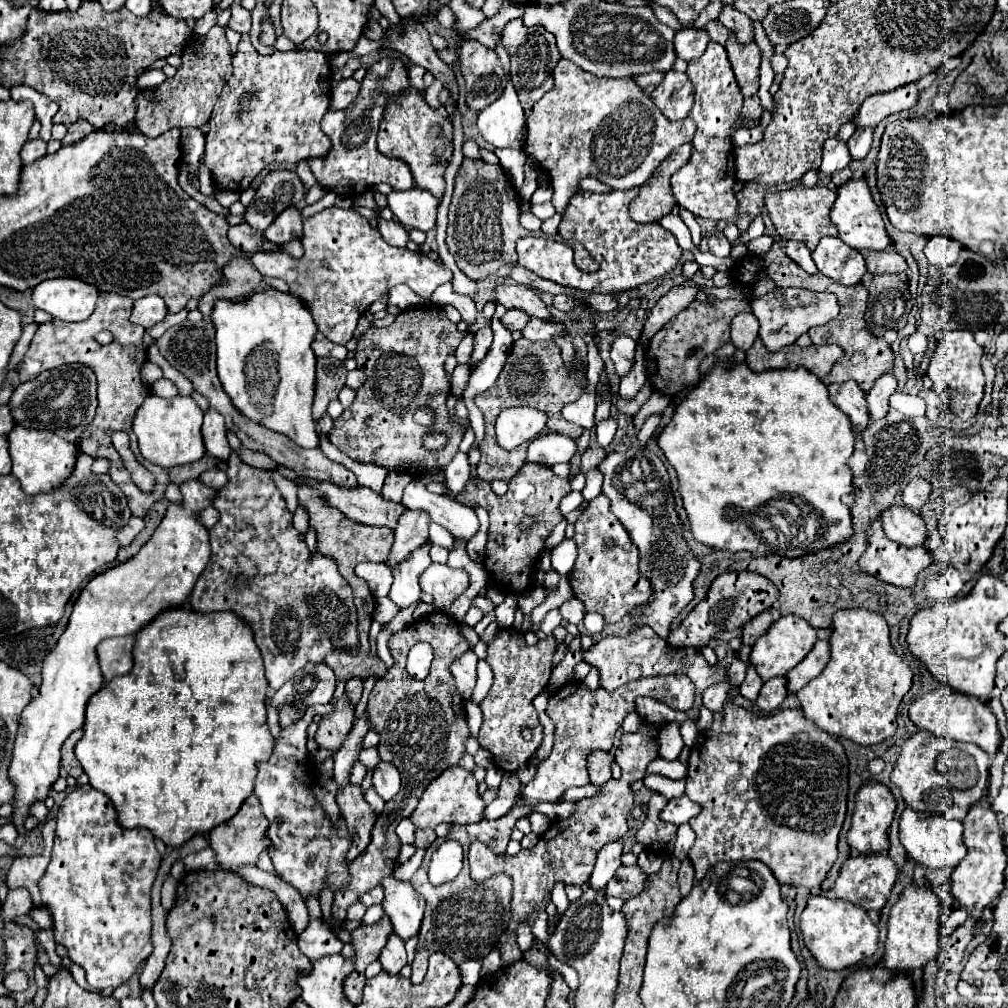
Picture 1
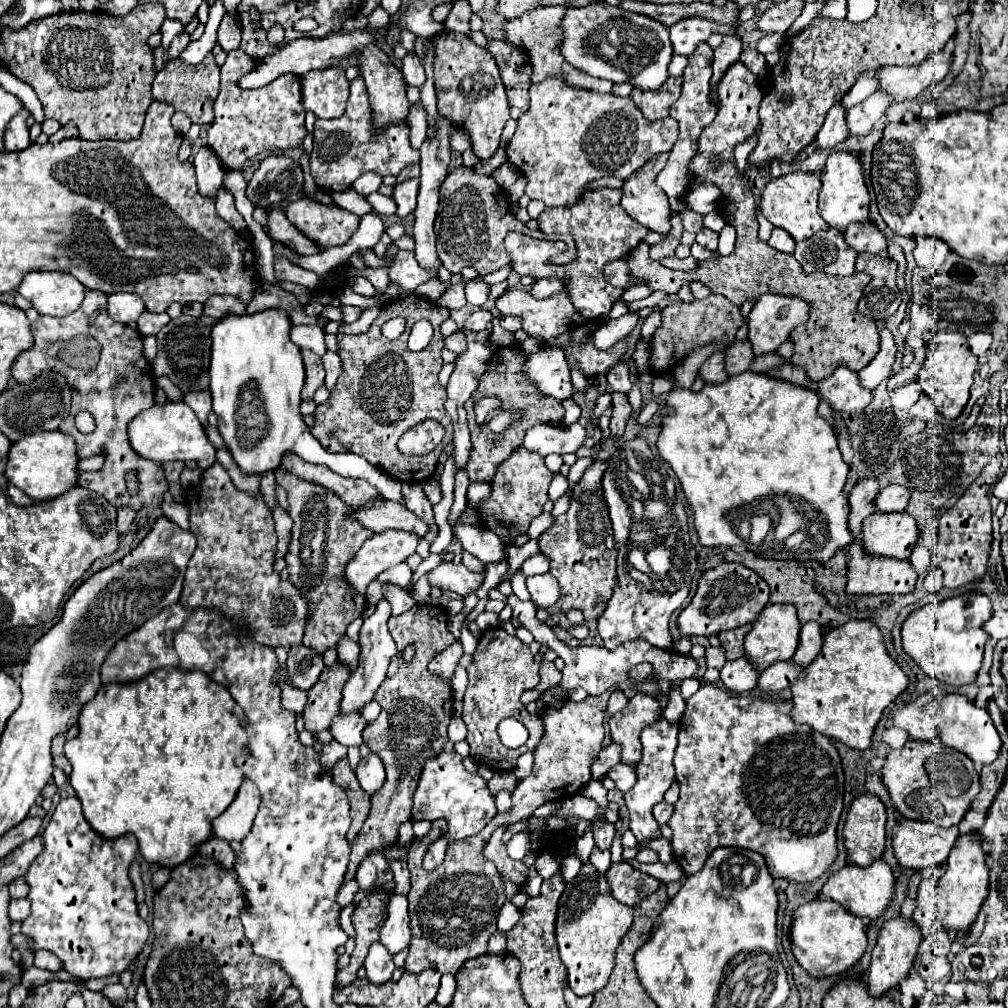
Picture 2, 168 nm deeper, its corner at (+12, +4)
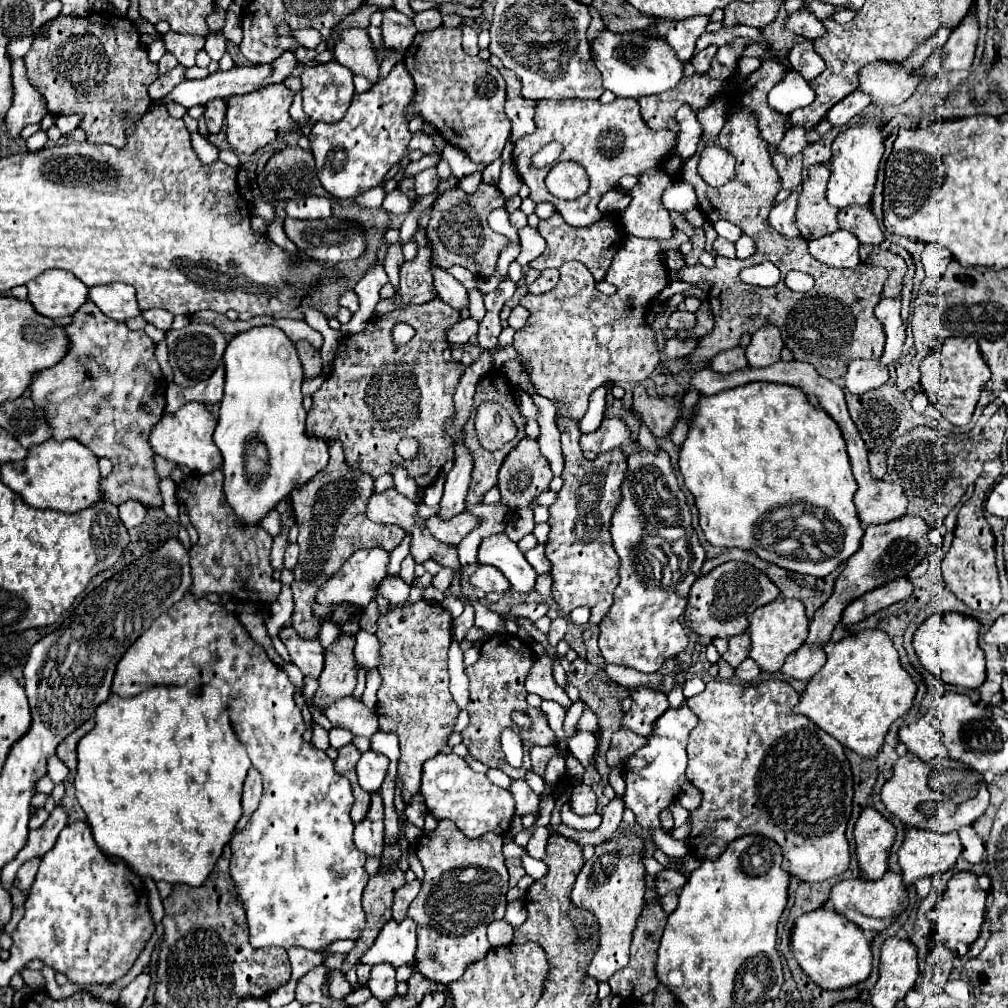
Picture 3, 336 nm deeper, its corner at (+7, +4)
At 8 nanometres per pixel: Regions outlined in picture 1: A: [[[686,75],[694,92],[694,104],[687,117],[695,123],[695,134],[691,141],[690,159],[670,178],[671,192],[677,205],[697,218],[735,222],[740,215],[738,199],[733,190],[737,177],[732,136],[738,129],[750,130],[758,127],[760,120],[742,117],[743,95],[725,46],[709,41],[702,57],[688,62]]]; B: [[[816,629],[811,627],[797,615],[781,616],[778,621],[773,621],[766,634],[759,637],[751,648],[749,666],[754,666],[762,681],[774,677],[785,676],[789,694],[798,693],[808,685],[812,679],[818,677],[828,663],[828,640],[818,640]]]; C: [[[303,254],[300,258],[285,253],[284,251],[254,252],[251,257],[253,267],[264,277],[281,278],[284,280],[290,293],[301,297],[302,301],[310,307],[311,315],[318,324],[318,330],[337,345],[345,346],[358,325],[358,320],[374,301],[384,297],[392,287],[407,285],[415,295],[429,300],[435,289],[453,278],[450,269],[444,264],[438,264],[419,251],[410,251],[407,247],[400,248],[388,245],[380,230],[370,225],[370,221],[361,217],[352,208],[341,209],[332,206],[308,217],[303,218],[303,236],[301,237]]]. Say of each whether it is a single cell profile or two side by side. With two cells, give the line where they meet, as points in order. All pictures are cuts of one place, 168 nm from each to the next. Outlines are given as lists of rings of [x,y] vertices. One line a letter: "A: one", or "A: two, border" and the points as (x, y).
A: one
B: two, border (818, 641), (802, 659), (785, 676)
C: one

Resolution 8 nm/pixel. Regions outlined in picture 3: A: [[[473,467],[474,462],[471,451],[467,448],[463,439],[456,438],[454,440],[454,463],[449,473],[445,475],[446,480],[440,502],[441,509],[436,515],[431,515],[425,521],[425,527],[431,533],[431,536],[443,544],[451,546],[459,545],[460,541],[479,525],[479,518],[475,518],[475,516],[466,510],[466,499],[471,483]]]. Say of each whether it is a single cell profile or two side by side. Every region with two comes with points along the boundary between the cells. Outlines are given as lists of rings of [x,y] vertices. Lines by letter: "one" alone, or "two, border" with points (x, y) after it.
A: two, border (466, 510), (445, 519), (436, 515)

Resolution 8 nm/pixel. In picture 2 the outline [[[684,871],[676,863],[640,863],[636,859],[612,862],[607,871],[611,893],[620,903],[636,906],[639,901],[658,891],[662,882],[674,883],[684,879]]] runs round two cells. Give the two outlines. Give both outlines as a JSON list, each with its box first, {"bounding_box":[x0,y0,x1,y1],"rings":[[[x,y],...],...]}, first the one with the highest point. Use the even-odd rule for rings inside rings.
[{"bounding_box":[624,859,685,884],"rings":[[[626,859],[624,861],[628,862],[634,869],[647,873],[648,875],[651,875],[651,877],[655,877],[665,884],[683,880],[685,877],[684,871],[682,871],[682,868],[680,868],[676,861],[672,861],[669,864],[660,861],[646,864],[640,863],[636,859]]]},{"bounding_box":[607,861,662,906],"rings":[[[625,861],[611,863],[607,871],[607,881],[614,898],[628,906],[636,906],[662,885],[659,879],[634,869]]]}]

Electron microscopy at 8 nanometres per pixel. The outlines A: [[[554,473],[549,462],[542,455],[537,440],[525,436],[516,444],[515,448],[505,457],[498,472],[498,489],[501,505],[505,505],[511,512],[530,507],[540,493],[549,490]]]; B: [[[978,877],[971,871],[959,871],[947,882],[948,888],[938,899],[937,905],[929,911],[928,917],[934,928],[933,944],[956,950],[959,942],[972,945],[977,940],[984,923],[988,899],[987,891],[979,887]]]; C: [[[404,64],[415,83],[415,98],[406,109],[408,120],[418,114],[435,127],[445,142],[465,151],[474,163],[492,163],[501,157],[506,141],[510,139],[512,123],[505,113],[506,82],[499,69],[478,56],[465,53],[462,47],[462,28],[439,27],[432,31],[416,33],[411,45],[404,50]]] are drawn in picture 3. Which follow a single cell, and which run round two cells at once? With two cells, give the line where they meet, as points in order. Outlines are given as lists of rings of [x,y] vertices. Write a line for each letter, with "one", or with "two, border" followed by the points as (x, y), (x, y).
A: one
B: one
C: one

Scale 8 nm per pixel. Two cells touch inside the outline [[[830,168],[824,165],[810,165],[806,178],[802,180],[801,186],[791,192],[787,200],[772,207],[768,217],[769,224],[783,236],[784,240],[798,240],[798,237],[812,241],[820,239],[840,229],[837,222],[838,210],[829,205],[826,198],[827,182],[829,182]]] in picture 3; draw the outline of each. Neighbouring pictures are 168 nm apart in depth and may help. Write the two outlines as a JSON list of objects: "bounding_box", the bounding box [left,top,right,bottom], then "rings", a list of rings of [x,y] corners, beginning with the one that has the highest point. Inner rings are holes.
[{"bounding_box":[795,164,840,242],"rings":[[[826,164],[810,165],[806,178],[802,180],[795,208],[795,223],[801,238],[807,242],[840,229],[838,210],[832,208],[826,198],[829,176],[830,168]]]},{"bounding_box":[768,188,800,240],"rings":[[[800,188],[795,189],[787,200],[773,206],[768,217],[771,227],[779,233],[779,236],[783,236],[784,240],[798,240],[798,237],[800,237],[799,229],[797,229],[795,223],[795,208],[799,190]]]}]

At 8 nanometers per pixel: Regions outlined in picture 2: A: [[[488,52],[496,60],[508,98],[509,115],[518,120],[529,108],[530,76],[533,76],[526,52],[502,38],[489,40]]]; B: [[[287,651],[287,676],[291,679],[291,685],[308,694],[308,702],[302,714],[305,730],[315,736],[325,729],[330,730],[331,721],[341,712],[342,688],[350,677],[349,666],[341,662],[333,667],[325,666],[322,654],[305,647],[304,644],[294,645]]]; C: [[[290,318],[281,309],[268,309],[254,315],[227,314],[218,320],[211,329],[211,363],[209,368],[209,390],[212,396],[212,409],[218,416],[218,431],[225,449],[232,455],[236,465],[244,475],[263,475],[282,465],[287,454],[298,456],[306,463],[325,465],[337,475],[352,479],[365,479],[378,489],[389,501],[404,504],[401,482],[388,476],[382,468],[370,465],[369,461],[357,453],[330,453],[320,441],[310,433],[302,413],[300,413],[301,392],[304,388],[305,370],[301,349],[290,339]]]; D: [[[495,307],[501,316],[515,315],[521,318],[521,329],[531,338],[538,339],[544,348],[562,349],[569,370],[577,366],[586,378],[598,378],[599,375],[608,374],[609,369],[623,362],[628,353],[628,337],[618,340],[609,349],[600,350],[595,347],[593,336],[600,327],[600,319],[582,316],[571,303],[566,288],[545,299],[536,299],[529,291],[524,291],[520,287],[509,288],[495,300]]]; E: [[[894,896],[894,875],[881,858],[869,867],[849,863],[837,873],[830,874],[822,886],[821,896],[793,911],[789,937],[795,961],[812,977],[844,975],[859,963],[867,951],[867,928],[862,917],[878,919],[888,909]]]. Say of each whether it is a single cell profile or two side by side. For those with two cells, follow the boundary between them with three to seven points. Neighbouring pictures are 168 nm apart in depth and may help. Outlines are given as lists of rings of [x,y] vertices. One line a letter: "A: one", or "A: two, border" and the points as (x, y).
A: one
B: two, border (325, 666), (321, 670), (316, 682), (306, 691)
C: one
D: one
E: two, border (820, 897), (835, 900), (861, 918)

